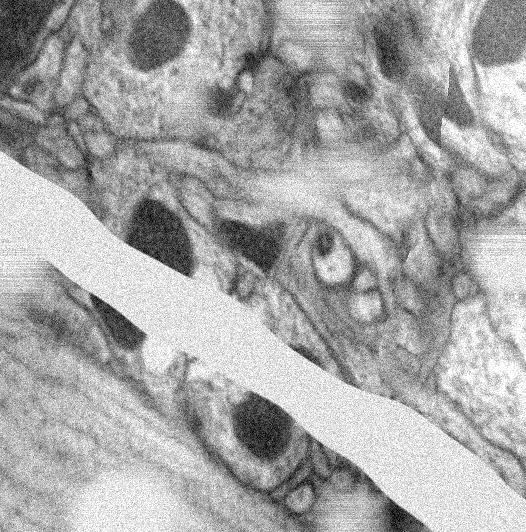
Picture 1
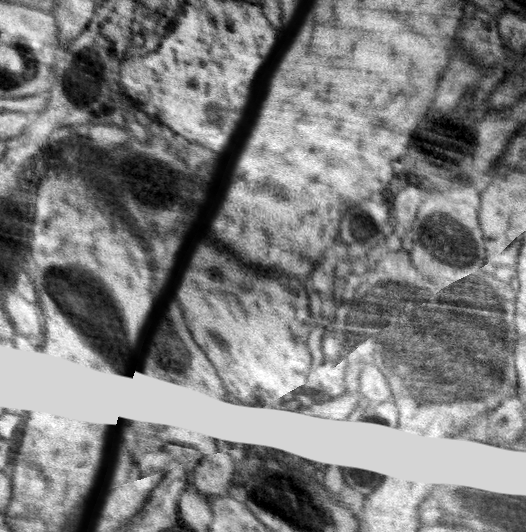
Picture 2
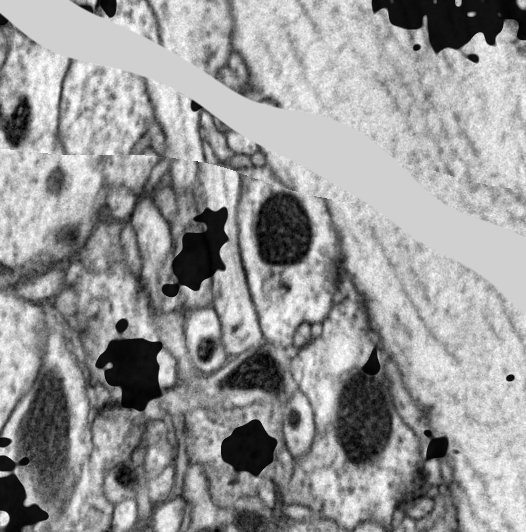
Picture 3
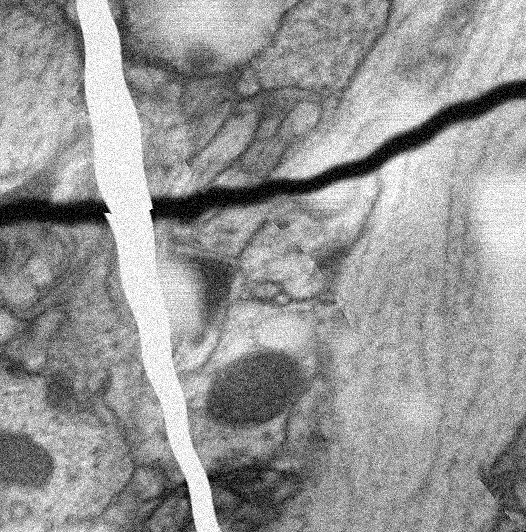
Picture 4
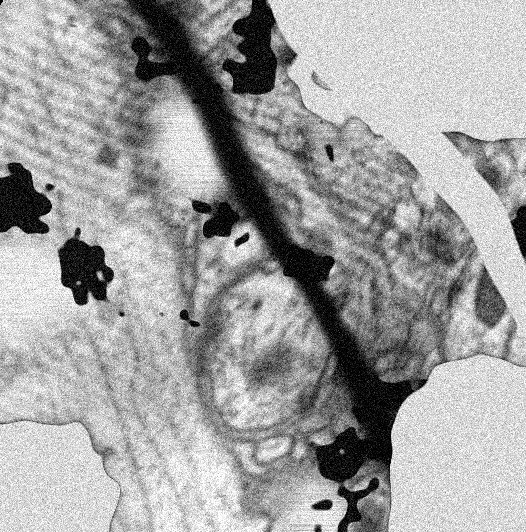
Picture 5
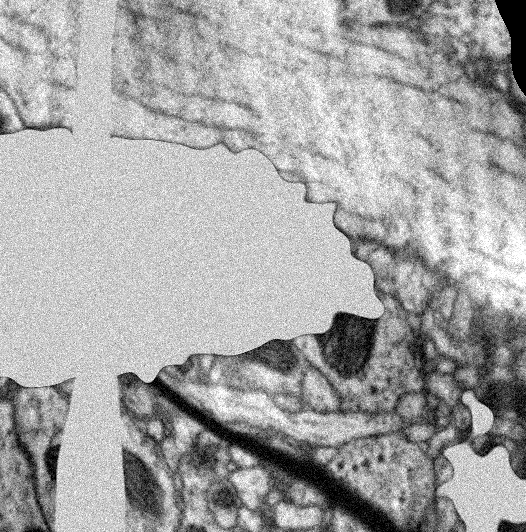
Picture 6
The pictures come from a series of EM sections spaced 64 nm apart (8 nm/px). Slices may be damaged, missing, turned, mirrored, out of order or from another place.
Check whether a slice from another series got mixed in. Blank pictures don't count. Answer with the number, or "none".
2

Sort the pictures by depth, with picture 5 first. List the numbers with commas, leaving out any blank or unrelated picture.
5, 6, 1, 4, 3

